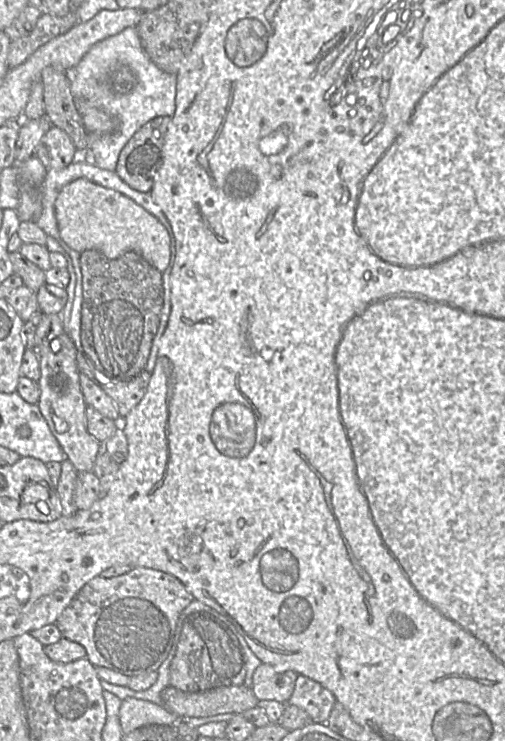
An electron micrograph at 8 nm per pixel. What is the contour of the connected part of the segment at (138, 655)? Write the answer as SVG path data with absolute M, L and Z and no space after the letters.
M132 567L127 573L88 581L58 617L55 625L62 637L82 645L93 666L105 667L125 676L157 671L173 644L177 620L194 597L183 583L171 574L146 567Z

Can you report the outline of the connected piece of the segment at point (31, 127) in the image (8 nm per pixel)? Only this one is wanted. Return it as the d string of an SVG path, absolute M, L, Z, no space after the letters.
M46 116L23 120L15 148L16 163L24 163L35 155L40 140L51 127L52 124Z

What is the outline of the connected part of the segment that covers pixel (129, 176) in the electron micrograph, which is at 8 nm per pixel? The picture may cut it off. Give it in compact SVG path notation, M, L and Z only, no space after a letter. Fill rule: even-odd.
M158 116L144 124L121 150L115 172L131 188L150 192L163 161L163 144L171 118Z

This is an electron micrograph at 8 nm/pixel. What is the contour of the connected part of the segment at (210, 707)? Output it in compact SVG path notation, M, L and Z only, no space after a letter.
M169 685L162 693L164 708L179 718L242 714L258 705L251 688L223 686L202 692L183 692Z

